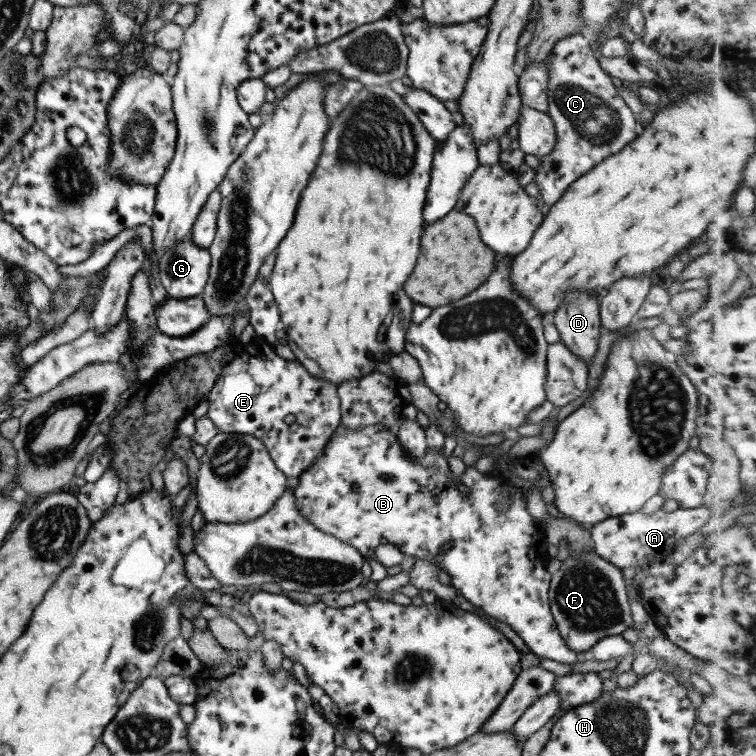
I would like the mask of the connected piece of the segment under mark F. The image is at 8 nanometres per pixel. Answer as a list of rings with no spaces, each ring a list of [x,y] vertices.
[[[594,551],[575,553],[561,561],[559,569],[550,576],[547,596],[558,633],[569,649],[575,652],[586,651],[600,638],[620,635],[625,628],[634,624],[629,611],[624,580],[620,568],[603,560]]]

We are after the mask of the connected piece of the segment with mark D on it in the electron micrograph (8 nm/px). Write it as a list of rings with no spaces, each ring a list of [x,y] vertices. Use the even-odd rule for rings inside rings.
[[[575,289],[568,292],[564,304],[552,312],[559,340],[587,366],[595,354],[597,338],[604,332],[598,313],[598,297]]]

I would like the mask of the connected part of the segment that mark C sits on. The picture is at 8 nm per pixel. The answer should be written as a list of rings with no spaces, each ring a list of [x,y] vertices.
[[[583,33],[571,34],[551,47],[544,58],[547,67],[547,114],[555,129],[555,146],[539,157],[534,178],[540,203],[555,204],[564,190],[604,158],[619,152],[638,134],[634,116],[617,96],[610,77],[597,62],[597,51]]]

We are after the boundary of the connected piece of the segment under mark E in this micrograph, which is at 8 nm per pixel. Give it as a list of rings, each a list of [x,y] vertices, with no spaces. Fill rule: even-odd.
[[[247,342],[240,347],[241,356],[261,358],[261,366],[249,368],[247,360],[232,358],[205,396],[208,400],[206,417],[218,432],[257,437],[274,466],[287,479],[295,479],[322,453],[340,423],[336,386],[311,376],[295,359],[279,357],[271,346],[269,352],[263,352],[263,342]]]

